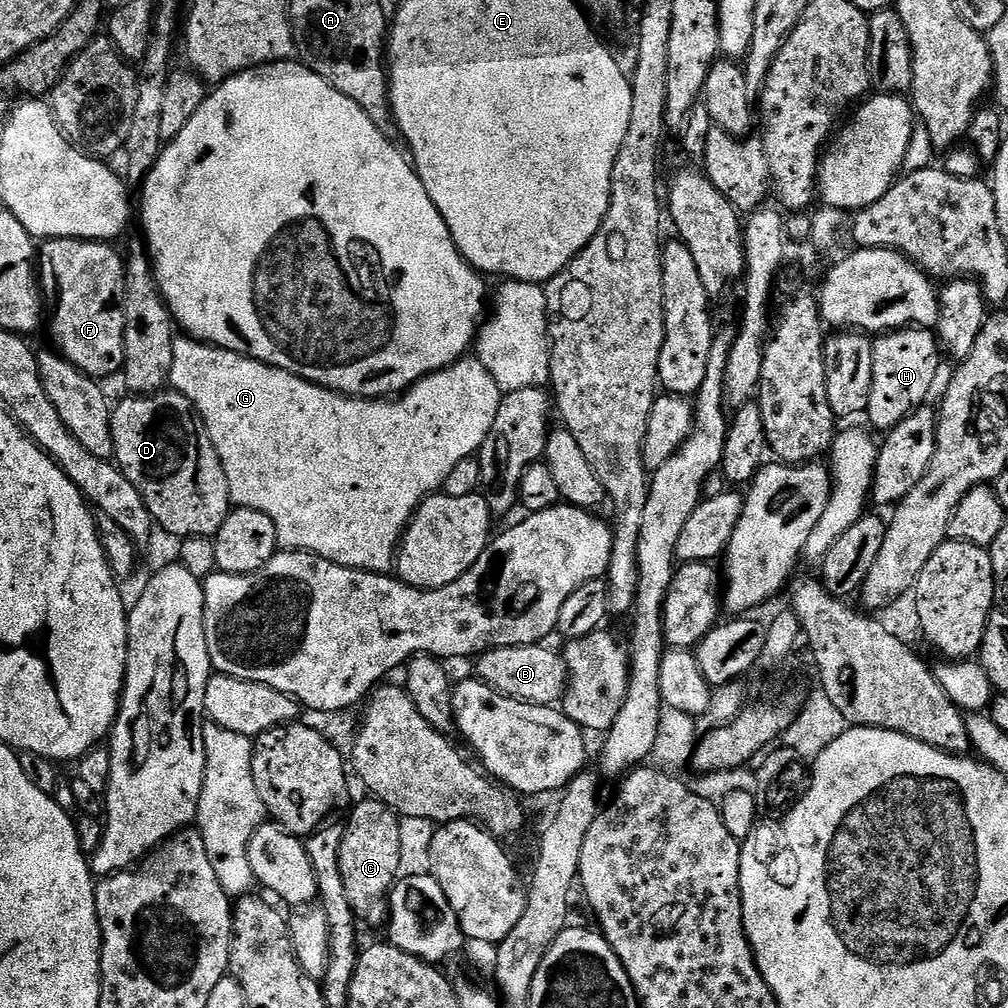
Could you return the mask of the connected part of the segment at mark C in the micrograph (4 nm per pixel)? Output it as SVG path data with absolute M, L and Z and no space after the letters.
M367 798L360 800L352 808L344 824L342 854L338 862L342 866L342 883L346 885L346 898L354 910L357 921L383 925L388 918L388 898L399 876L401 861L401 817L381 800Z

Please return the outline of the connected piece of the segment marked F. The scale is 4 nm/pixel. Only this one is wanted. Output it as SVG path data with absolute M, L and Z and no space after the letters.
M65 236L48 238L39 245L38 248L38 279L43 295L50 301L50 324L52 320L52 340L55 351L61 356L65 356L78 370L82 370L86 375L93 378L105 378L121 371L124 366L124 339L126 338L126 278L124 277L124 256L116 253L111 243L99 240L71 240Z

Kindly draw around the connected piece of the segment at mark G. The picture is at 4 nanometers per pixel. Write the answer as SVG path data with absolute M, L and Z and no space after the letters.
M178 338L174 342L174 366L170 370L170 384L175 391L190 398L190 402L195 406L196 414L200 417L203 428L208 431L210 442L222 462L222 470L226 470L226 482L233 505L266 514L266 518L274 522L276 542L281 549L312 552L338 566L381 574L393 571L400 541L404 538L408 523L412 521L412 515L420 509L420 503L443 489L446 478L450 478L450 470L454 470L458 462L462 462L468 456L476 456L483 449L494 426L494 418L498 414L498 406L502 399L499 386L494 382L494 378L490 378L490 370L486 370L486 366L482 366L478 358L459 360L450 367L427 376L419 383L413 384L399 398L360 400L356 396L343 396L340 392L331 392L328 388L311 384L309 380L281 368L263 364L248 356L240 356L237 352L228 352L225 348L201 344L199 340L191 338Z

